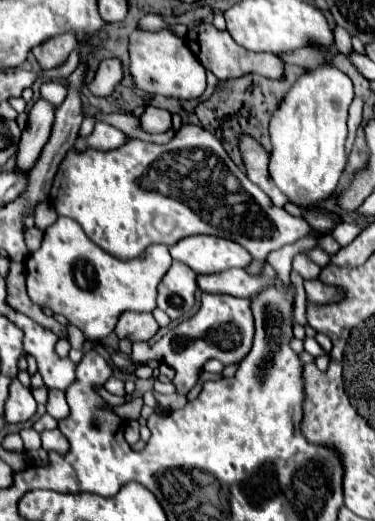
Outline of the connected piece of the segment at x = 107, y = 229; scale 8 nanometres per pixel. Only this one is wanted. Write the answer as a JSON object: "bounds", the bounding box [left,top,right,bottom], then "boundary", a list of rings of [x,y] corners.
{"bounds":[49,124,323,262],"boundary":[[[183,124],[171,142],[159,146],[131,140],[121,148],[107,152],[95,148],[77,152],[77,148],[71,148],[63,158],[63,164],[59,164],[49,202],[59,216],[79,222],[91,242],[123,260],[139,256],[151,244],[171,246],[185,236],[211,234],[241,244],[255,260],[265,262],[267,254],[273,250],[307,236],[323,236],[323,232],[315,230],[303,216],[291,216],[285,208],[273,206],[269,196],[233,164],[221,142],[209,130],[195,124]]]}

